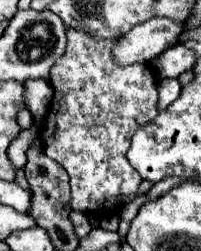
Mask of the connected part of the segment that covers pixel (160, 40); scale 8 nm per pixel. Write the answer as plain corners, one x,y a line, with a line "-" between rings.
156,17
130,29
114,47
114,59
120,65
148,63
168,47
178,43
178,35
184,31
184,23
176,23
168,17

